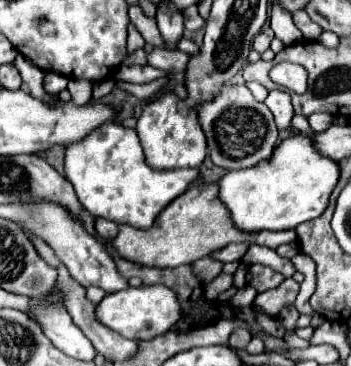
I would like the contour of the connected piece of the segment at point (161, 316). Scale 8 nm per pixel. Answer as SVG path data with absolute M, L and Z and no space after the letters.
M151 286L151 288L127 288L123 292L107 294L97 306L95 306L95 318L99 324L111 328L113 332L131 338L131 340L151 340L155 336L161 336L171 330L175 320L179 320L179 300L175 292L163 286Z

